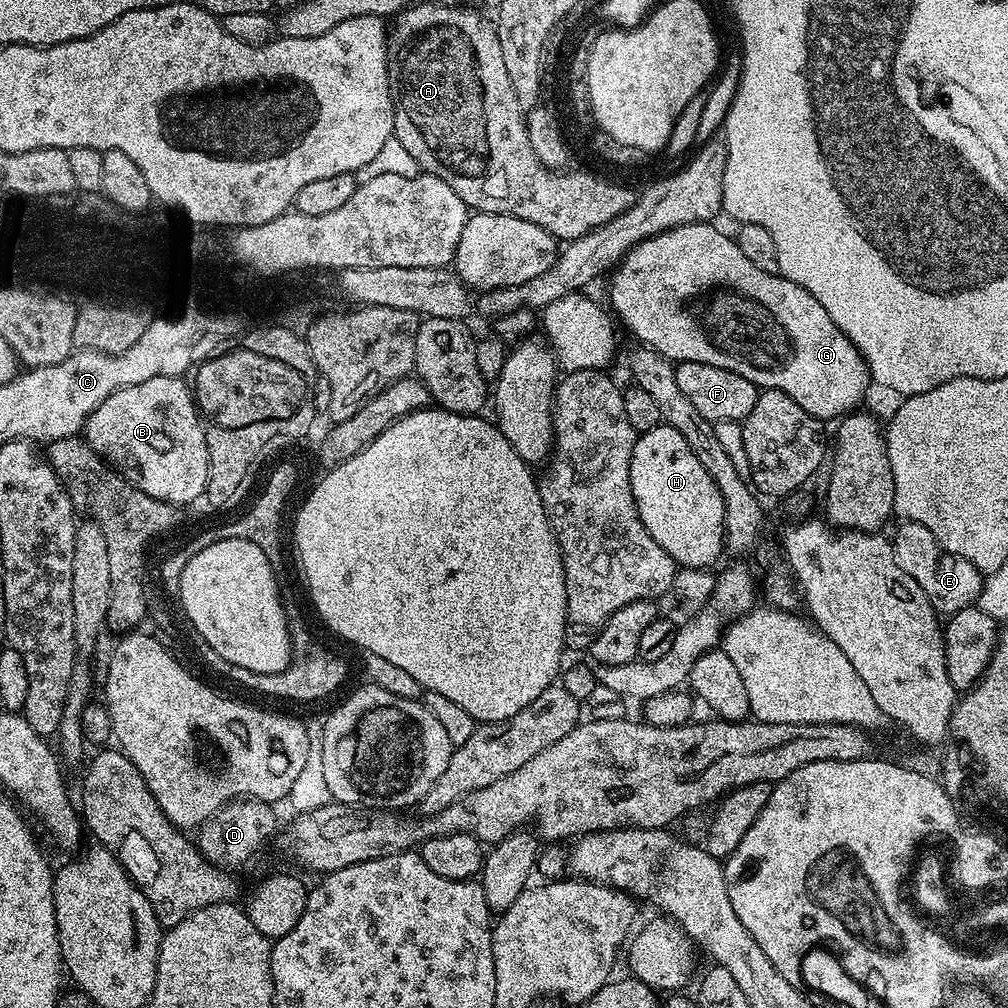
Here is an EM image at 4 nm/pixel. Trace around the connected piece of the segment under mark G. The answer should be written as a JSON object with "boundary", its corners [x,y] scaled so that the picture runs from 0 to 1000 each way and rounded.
{"boundary":[[[706,220],[678,222],[628,244],[611,263],[603,282],[603,298],[610,316],[616,322],[619,320],[635,336],[632,338],[636,342],[648,345],[661,356],[700,359],[700,363],[728,367],[728,371],[744,375],[755,387],[767,385],[784,391],[800,411],[814,419],[828,418],[850,408],[863,386],[857,352],[845,342],[838,329],[827,323],[827,315],[819,312],[808,292],[776,273],[752,268],[732,248],[729,237],[723,231],[721,234],[713,230],[710,224]]]}

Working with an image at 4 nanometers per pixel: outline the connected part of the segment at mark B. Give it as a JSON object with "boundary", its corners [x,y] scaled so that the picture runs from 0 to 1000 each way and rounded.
{"boundary":[[[178,373],[149,375],[149,379],[137,379],[137,383],[125,383],[87,413],[81,430],[82,436],[102,456],[106,456],[127,479],[149,494],[167,500],[181,502],[188,490],[199,488],[206,482],[206,443],[202,434],[200,414],[195,406],[191,390]]]}

